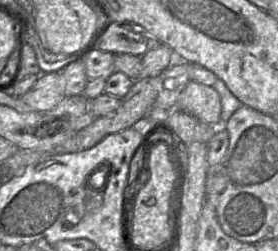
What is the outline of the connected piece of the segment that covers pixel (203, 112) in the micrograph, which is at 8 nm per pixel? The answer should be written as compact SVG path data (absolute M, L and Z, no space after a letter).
M190 81L177 99L176 108L198 120L221 127L221 100L213 86Z

